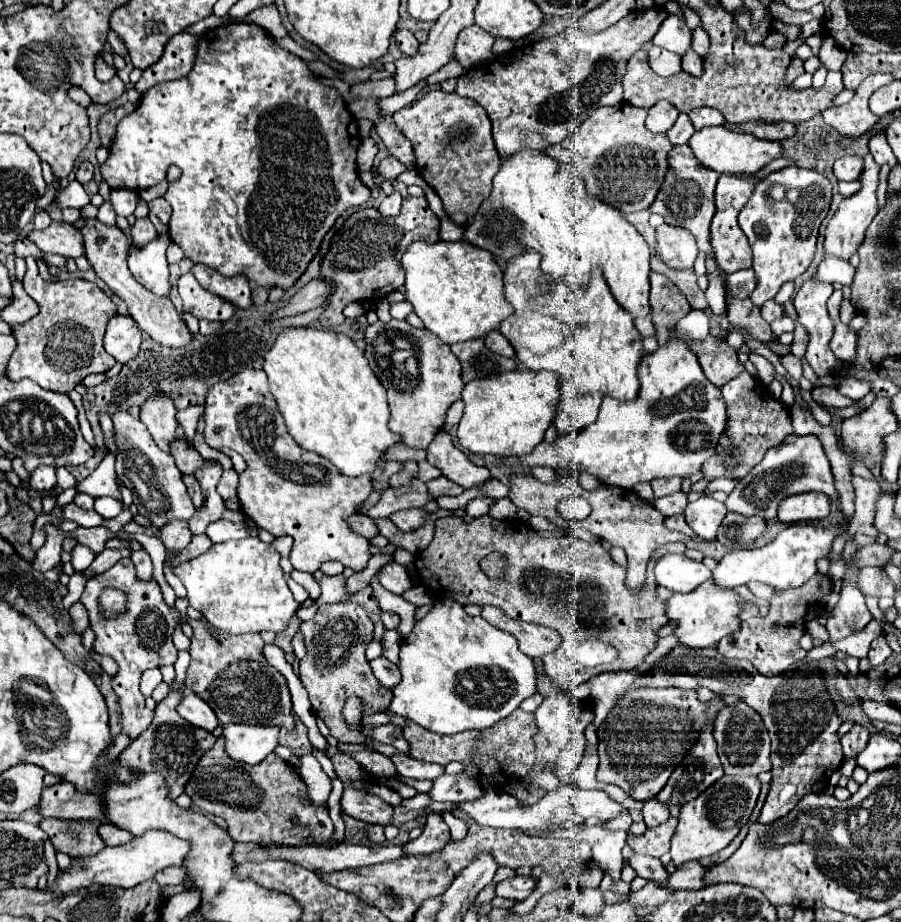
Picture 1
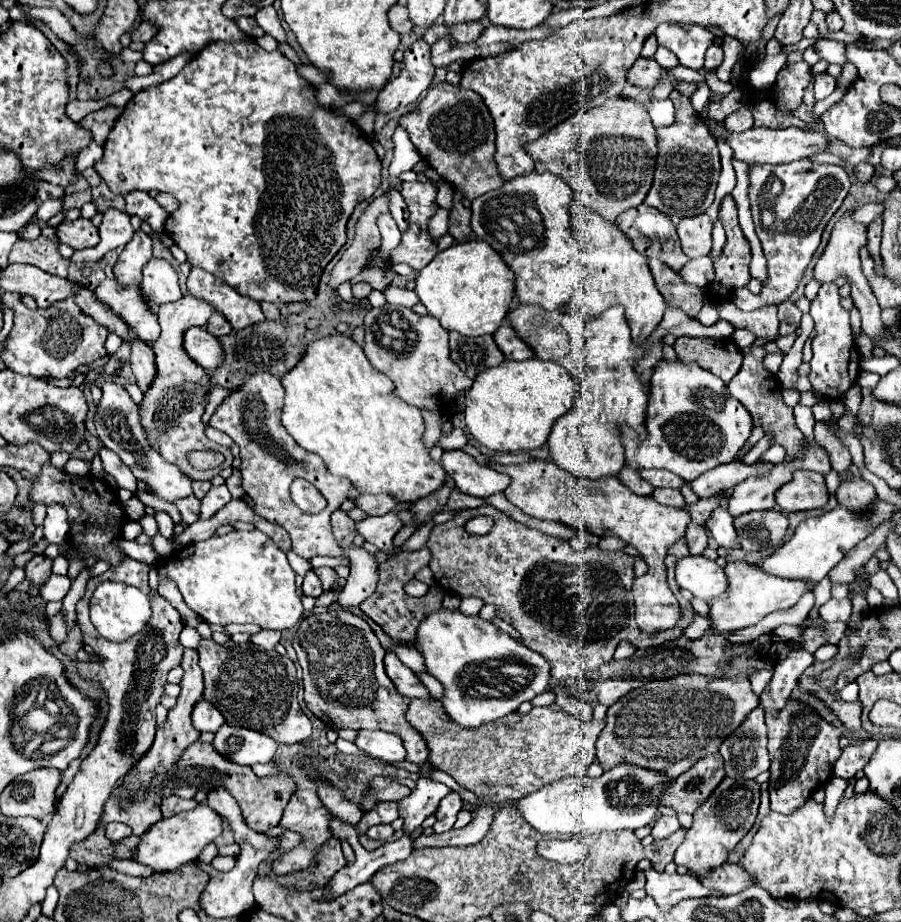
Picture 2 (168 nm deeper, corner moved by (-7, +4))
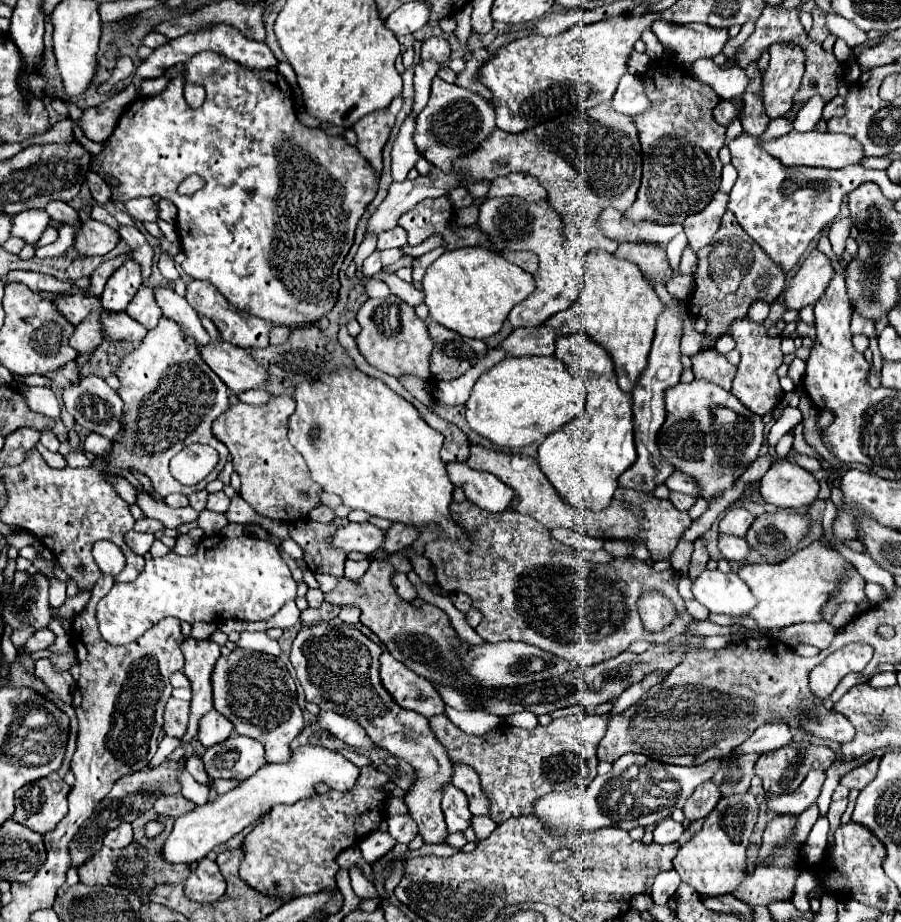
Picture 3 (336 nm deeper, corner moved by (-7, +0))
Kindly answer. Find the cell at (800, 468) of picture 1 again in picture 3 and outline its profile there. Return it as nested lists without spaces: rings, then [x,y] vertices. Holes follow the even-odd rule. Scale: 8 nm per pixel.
[[[743,507],[729,509],[727,515],[719,523],[719,531],[729,533],[729,535],[737,535],[737,537],[745,537],[745,533],[753,521],[755,521],[755,515],[749,513],[747,509],[743,509]]]

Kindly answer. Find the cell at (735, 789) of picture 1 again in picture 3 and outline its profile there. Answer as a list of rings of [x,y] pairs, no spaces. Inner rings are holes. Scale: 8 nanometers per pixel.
[[[749,791],[721,797],[719,805],[705,817],[703,829],[695,833],[685,845],[679,847],[673,867],[681,875],[681,879],[703,895],[717,897],[731,893],[745,871],[745,859],[747,859],[745,849],[755,829],[757,813],[759,813],[757,797],[751,795]]]

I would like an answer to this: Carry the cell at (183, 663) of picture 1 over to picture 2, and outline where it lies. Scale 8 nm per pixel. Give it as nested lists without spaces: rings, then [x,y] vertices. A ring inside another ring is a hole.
[[[184,626],[180,634],[180,643],[184,648],[196,649],[201,641],[201,636],[197,632],[196,628]]]

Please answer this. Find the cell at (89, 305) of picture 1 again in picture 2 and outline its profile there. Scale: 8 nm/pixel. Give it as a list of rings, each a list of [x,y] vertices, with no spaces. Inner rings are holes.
[[[5,293],[1,301],[9,305],[9,309],[13,309],[13,329],[9,331],[5,339],[5,349],[1,353],[1,359],[11,371],[31,377],[61,379],[67,377],[79,365],[91,363],[107,355],[103,349],[103,343],[107,339],[105,327],[97,325],[91,317],[87,317],[81,309],[77,309],[71,297],[53,303],[47,309],[25,307],[21,295],[17,293]]]

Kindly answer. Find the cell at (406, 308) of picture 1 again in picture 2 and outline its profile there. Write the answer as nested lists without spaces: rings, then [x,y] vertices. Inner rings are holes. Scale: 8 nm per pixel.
[[[389,285],[385,291],[383,291],[387,303],[393,303],[393,305],[405,305],[405,307],[413,307],[415,303],[419,303],[419,297],[415,291],[409,291],[409,289],[401,289],[401,287],[393,287]]]

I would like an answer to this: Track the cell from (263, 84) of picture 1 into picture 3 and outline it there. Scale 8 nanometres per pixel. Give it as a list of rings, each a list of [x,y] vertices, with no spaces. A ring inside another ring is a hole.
[[[201,51],[195,57],[191,57],[185,63],[185,75],[171,79],[163,93],[159,93],[155,97],[137,97],[131,105],[127,105],[123,115],[119,117],[119,123],[117,123],[113,135],[107,139],[107,147],[91,159],[89,167],[91,167],[91,171],[99,173],[107,181],[107,185],[111,185],[109,177],[115,177],[119,181],[119,185],[111,185],[113,201],[127,203],[131,197],[151,197],[151,195],[171,199],[179,211],[175,227],[179,233],[181,251],[187,257],[185,263],[181,265],[183,271],[193,279],[211,281],[227,297],[227,301],[231,305],[235,305],[237,309],[257,315],[273,325],[287,325],[287,327],[313,323],[313,321],[325,317],[333,309],[333,305],[337,301],[337,293],[339,293],[339,281],[337,281],[339,267],[353,245],[353,233],[355,233],[355,227],[357,227],[361,215],[365,213],[367,205],[375,199],[375,195],[379,191],[377,171],[359,153],[357,147],[347,145],[347,141],[341,135],[333,137],[333,135],[327,135],[323,129],[311,129],[311,127],[301,125],[301,121],[295,113],[291,87],[277,69],[265,69],[265,71],[249,69],[249,67],[243,67],[241,63],[231,61],[229,57],[225,57],[221,53],[213,53],[213,51]],[[185,83],[197,83],[197,85],[205,87],[207,97],[199,109],[191,109],[187,105],[187,101],[183,97]],[[189,175],[199,175],[205,181],[205,185],[197,193],[193,193],[189,197],[181,197],[181,195],[177,195],[177,187]]]

